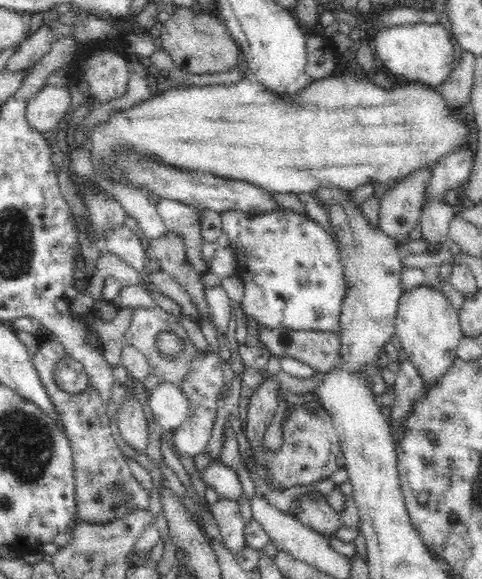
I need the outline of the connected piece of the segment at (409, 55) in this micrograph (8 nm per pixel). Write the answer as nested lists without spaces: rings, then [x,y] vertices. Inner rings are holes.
[[[418,23],[412,26],[391,26],[379,28],[374,38],[376,46],[375,56],[382,61],[383,71],[392,78],[402,76],[410,83],[424,85],[432,91],[438,90],[439,86],[450,76],[457,65],[454,59],[454,41],[452,31],[447,31],[438,23]]]

